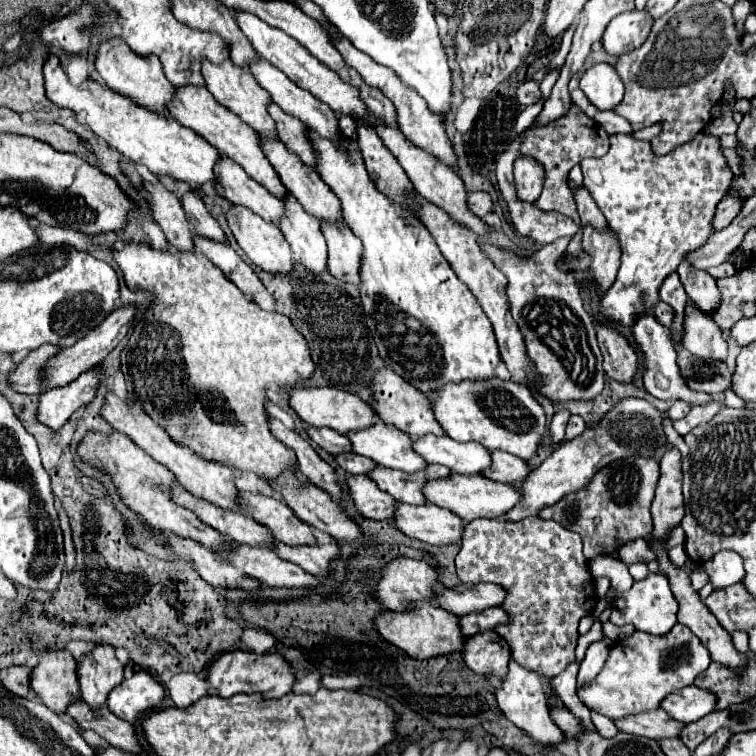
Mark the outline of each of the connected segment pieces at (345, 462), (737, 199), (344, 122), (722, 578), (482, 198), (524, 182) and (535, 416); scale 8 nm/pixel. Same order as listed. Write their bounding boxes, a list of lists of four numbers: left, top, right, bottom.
[[336,453,376,475],[714,191,744,231],[340,115,356,139],[702,551,744,589],[468,191,494,217],[514,155,542,203],[432,377,546,459]]

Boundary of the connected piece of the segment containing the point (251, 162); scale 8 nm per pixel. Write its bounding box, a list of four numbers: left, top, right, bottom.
[170,85,286,199]

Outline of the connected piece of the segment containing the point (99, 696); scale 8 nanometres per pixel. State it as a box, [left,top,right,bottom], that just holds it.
[78,645,124,707]

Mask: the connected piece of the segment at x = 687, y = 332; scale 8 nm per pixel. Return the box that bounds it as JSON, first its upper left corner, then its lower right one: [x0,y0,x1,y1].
[680,303,728,361]

